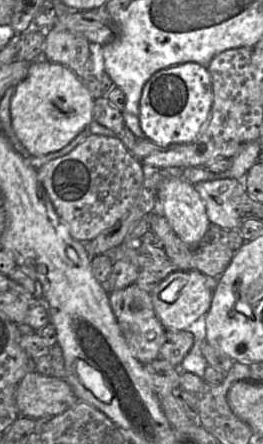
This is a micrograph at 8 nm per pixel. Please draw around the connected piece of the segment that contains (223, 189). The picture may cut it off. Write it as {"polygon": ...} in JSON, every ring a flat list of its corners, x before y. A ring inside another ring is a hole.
{"polygon":[[216,178,198,182,195,188,202,198,212,226,237,230,243,222,238,212,239,198,245,192,244,180]]}

